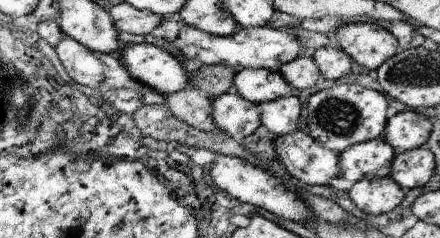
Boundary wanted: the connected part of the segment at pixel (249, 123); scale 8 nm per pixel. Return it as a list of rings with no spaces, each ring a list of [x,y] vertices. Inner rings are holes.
[[[235,91],[226,92],[211,101],[211,117],[215,125],[231,138],[235,135],[247,138],[262,125],[259,104],[243,99]]]

